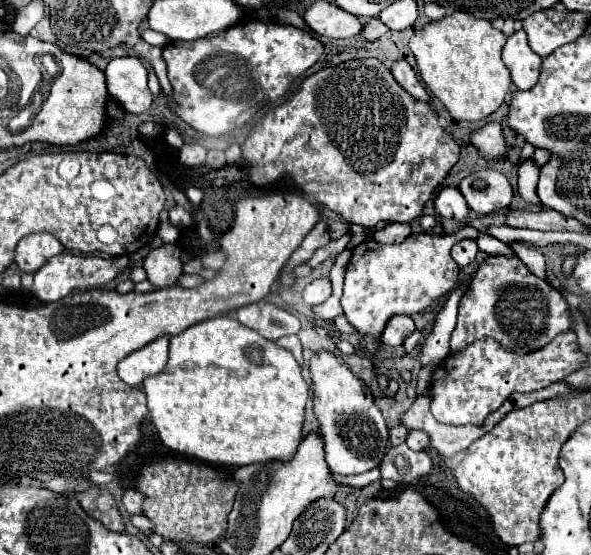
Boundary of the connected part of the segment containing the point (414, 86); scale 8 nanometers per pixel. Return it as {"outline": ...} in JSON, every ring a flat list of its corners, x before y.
{"outline":[[405,60,395,62,395,66,393,66,393,76,395,76,395,80,401,84,403,90,411,92,411,96,413,96,415,100,419,100,419,102,427,102,427,104,431,102,427,90,425,90,425,88,421,86,421,82,417,80,417,76,415,76,413,68,409,66,409,62,405,62]]}

